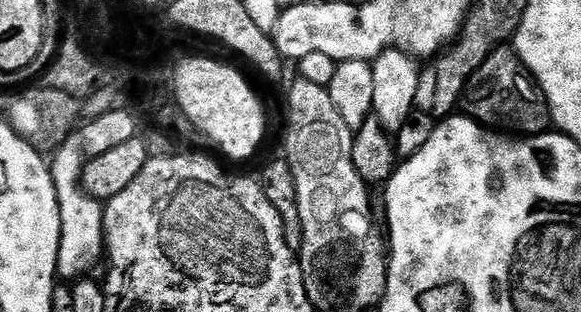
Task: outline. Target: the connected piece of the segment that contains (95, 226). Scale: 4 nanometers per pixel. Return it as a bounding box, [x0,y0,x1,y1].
[51,140,105,282]

